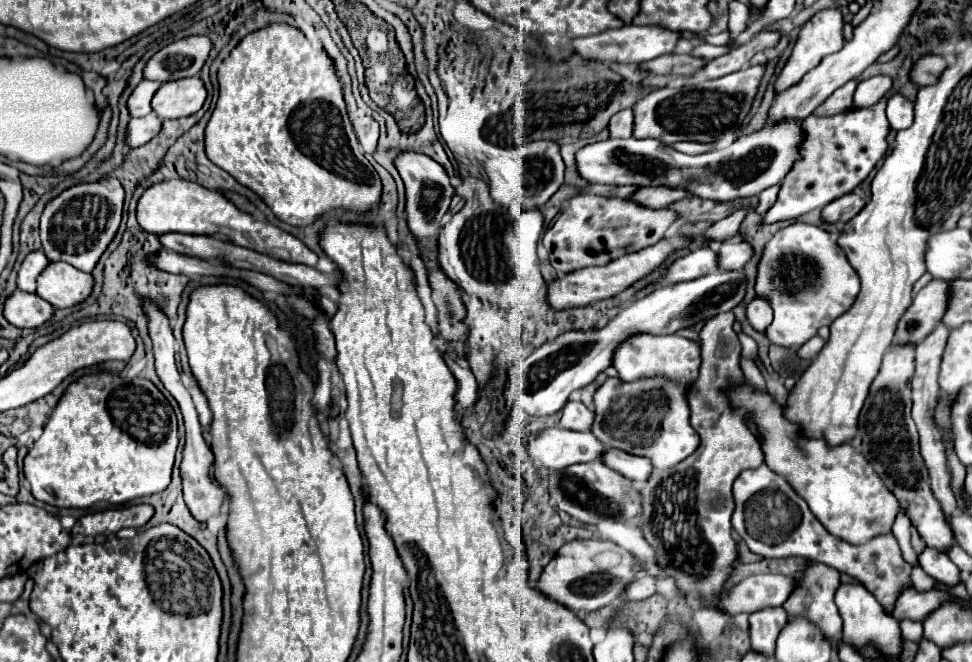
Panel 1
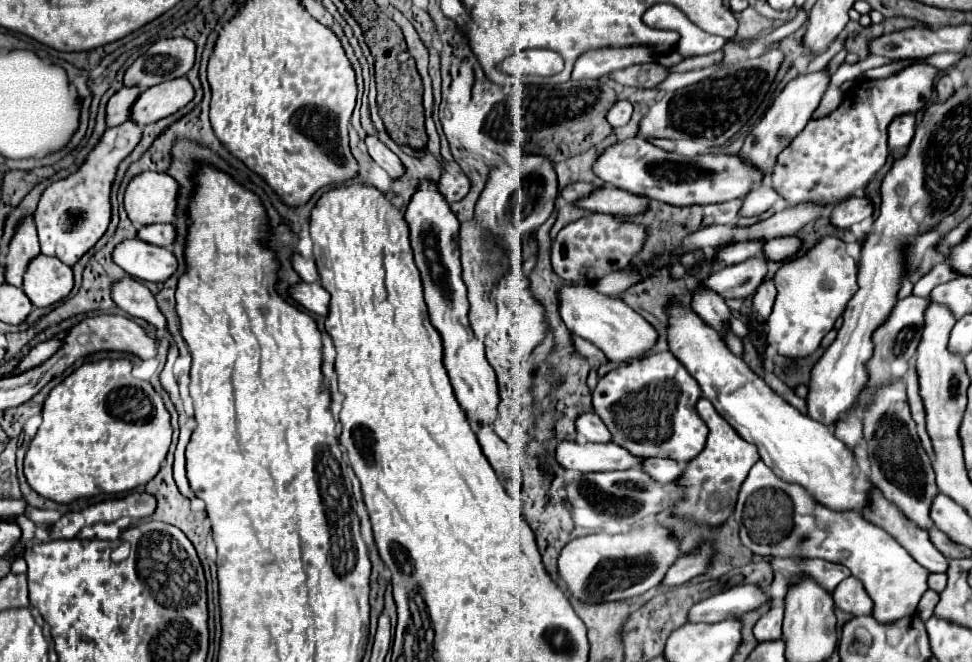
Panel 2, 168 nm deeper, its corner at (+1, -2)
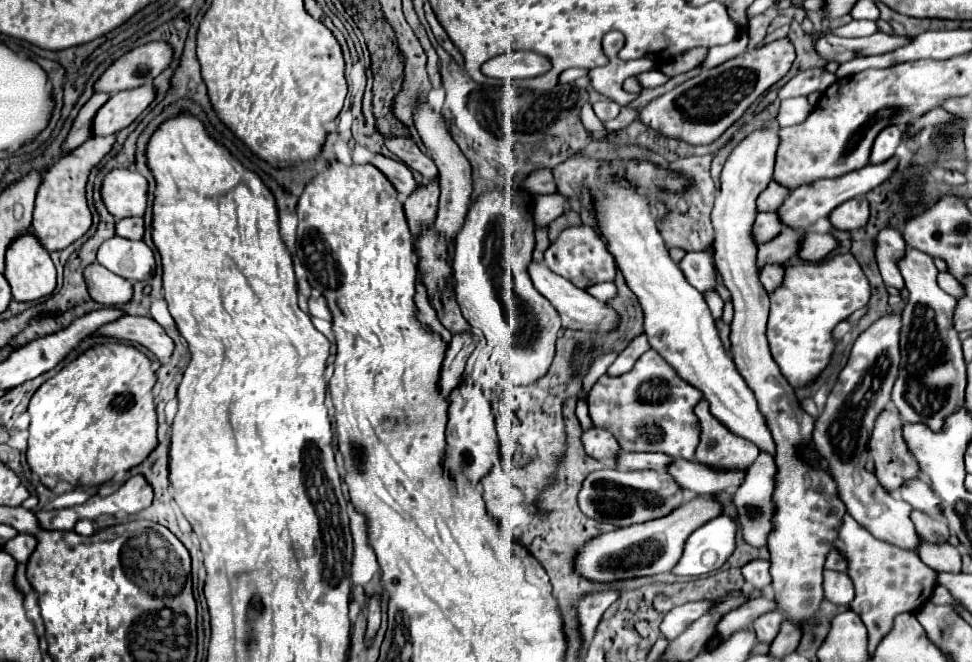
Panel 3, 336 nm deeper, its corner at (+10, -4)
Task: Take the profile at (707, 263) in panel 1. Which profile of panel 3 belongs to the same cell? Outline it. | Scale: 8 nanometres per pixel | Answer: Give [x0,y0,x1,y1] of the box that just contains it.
[754,213,782,245]

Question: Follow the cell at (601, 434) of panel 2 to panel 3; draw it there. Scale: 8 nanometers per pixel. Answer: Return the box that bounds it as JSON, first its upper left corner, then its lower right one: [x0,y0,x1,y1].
[582,427,620,461]

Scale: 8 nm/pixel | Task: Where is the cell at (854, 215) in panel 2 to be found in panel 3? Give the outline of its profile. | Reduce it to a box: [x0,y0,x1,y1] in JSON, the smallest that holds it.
[830,199,868,231]

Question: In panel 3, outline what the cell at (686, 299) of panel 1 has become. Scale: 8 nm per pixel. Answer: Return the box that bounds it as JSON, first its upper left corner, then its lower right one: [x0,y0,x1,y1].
[758,229,804,265]

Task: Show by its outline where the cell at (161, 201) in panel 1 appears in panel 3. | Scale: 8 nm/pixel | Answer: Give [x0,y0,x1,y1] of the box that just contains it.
[100,169,146,219]

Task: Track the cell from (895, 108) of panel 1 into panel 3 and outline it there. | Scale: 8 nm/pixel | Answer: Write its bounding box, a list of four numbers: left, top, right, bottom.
[870,125,902,163]

